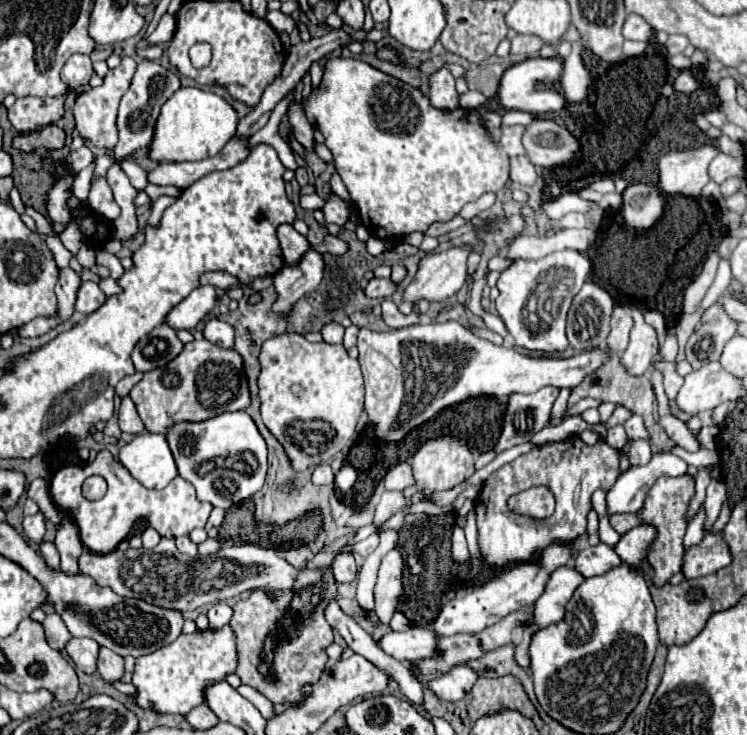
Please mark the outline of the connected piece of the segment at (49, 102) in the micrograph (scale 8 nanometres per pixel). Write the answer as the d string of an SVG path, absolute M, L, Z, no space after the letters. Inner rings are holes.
M70 88L58 98L18 98L16 104L8 108L8 118L18 132L36 132L62 118L68 94Z

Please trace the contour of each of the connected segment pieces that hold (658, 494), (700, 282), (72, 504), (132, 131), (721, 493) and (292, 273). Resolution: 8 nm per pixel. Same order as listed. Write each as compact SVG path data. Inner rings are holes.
M684 474L678 478L658 478L656 484L650 488L650 494L638 514L618 514L618 516L610 518L610 524L618 534L628 532L632 526L636 526L640 522L650 522L658 528L658 540L654 542L654 546L648 554L648 562L653 567L651 582L657 587L668 584L670 578L680 572L682 552L684 552L682 538L688 528L688 504L694 498L694 492L696 492L694 478L690 474Z
M718 250L710 252L710 254L708 254L708 258L706 258L706 262L704 262L704 268L702 268L700 276L698 276L698 278L696 278L696 280L694 280L694 282L692 282L692 284L690 284L684 292L682 313L692 314L692 312L696 312L698 304L702 302L702 298L704 298L704 294L706 294L708 286L712 284L714 276L716 276L718 262L720 262Z
M100 450L94 462L90 464L84 464L80 468L58 470L50 482L50 494L54 504L66 510L78 524L82 544L96 554L108 554L116 550L116 546L128 536L134 522L142 516L160 536L176 538L176 536L186 536L194 528L204 528L208 514L212 510L212 504L200 502L196 498L194 486L180 476L176 476L164 490L144 488L108 450ZM88 476L102 476L108 482L108 492L104 494L104 498L92 502L82 496L82 482Z
M142 60L138 62L138 68L136 68L136 74L132 78L132 84L128 88L128 92L122 96L120 100L120 110L118 110L118 120L116 120L116 126L118 126L118 144L116 148L112 150L110 156L106 158L96 158L94 162L94 178L102 178L108 170L108 166L112 162L116 162L118 158L124 158L128 156L130 152L138 150L138 148L148 148L150 140L152 140L152 134L154 134L154 124L156 124L156 118L158 118L158 112L160 112L160 106L180 88L180 80L174 72L166 70L164 66L152 62L152 60Z
M712 480L708 484L708 490L706 490L706 514L708 514L708 520L706 520L706 526L704 526L706 532L712 526L712 522L718 518L724 500L726 500L726 486L724 486L724 482L722 480Z
M310 248L296 268L282 268L274 276L274 314L290 314L290 306L298 302L298 298L310 294L318 288L324 274L322 254Z

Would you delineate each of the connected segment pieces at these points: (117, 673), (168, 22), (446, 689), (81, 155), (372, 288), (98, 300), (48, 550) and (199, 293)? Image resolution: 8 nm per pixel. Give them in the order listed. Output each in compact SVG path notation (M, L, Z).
M102 646L98 656L98 672L106 682L120 680L124 674L124 658L120 654L114 654L114 650Z
M164 14L154 32L147 37L150 44L165 43L172 39L176 29L176 20L173 15Z
M458 664L452 668L452 672L432 680L428 686L436 692L438 698L448 702L458 702L464 698L466 692L470 692L476 678L478 678L476 670L472 670L468 664Z
M82 146L80 150L72 152L70 154L70 164L72 164L72 170L78 174L80 170L84 170L86 166L90 166L94 162L94 154L88 146Z
M372 278L366 286L366 296L370 298L390 298L396 292L398 284L392 282L390 278Z
M86 280L86 282L82 282L80 288L78 288L74 310L82 312L82 314L90 314L90 312L94 312L96 308L100 308L104 300L106 300L106 296L104 296L102 290L98 288L98 284Z
M40 542L40 552L46 560L46 564L50 568L58 568L60 562L58 562L58 548L54 546L54 542Z
M212 286L194 288L180 304L176 304L168 312L166 324L172 330L192 330L212 310L214 302L216 302L216 288Z

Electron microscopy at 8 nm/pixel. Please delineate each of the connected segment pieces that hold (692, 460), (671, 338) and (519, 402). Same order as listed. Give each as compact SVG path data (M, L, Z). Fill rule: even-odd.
M672 446L672 448L668 448L668 452L678 456L678 458L682 458L682 460L686 460L688 464L694 464L694 466L702 466L702 464L704 466L713 466L719 461L719 454L716 450L708 450L702 447L696 454L690 454L690 452L682 450L680 446Z
M672 334L666 337L665 344L661 347L661 350L653 357L652 363L657 360L665 360L674 362L679 350L677 336Z
M544 386L532 394L512 394L508 398L504 428L494 452L500 454L516 444L524 444L534 432L542 430L558 394L560 388L554 386Z

